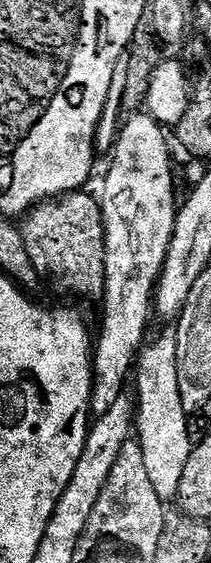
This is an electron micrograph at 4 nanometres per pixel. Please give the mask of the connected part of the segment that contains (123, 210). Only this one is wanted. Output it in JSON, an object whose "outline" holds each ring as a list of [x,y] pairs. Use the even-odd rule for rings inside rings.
{"outline":[[[146,112],[131,113],[123,121],[113,146],[112,162],[100,191],[100,207],[103,212],[104,235],[106,236],[106,284],[104,285],[104,318],[102,328],[93,349],[92,388],[89,413],[101,418],[125,393],[126,378],[131,375],[141,348],[145,345],[146,328],[154,310],[156,284],[159,281],[170,240],[175,228],[178,199],[174,196],[174,176],[170,148],[165,129]]]}

